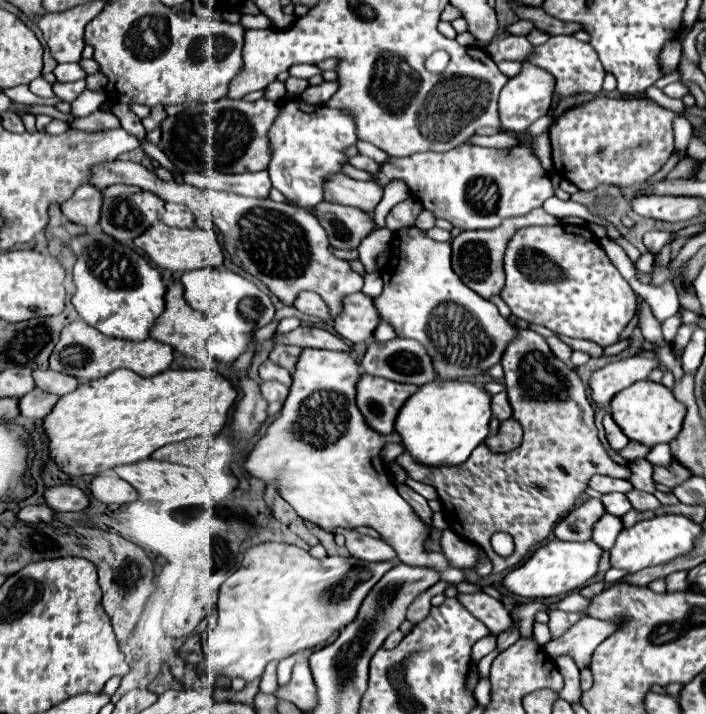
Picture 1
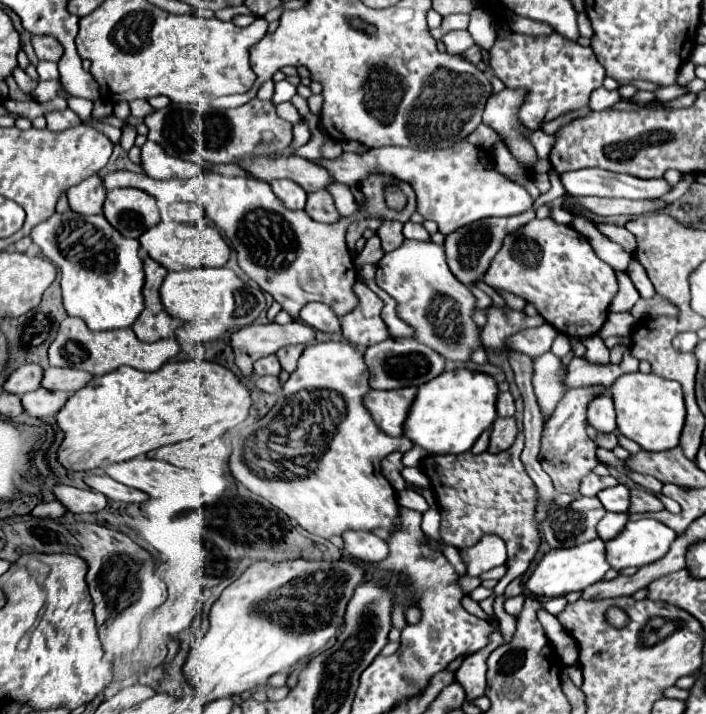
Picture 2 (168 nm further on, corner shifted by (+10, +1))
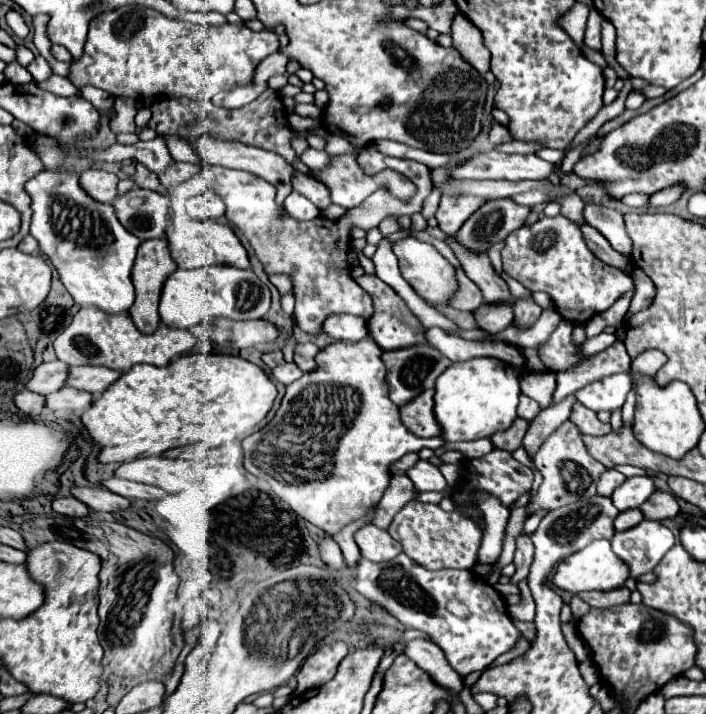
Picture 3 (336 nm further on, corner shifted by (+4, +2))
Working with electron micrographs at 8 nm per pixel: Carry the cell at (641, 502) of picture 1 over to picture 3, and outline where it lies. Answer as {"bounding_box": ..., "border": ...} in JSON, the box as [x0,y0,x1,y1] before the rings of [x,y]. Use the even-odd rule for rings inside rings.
{"bounding_box":[640,490,680,520],"border":[[[656,490],[642,506],[640,506],[642,514],[646,520],[664,520],[664,518],[674,518],[680,510],[674,494],[670,492],[662,492]]]}

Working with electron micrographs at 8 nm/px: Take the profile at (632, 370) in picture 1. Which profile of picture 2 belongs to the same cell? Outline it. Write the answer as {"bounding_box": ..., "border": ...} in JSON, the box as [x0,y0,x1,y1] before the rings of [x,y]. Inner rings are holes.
{"bounding_box":[538,387,606,495],"border":[[[580,387],[580,389],[566,391],[564,397],[560,399],[556,411],[552,413],[552,417],[544,423],[538,461],[540,461],[542,469],[552,477],[558,493],[578,495],[580,481],[588,473],[592,473],[592,469],[598,465],[596,445],[588,437],[584,421],[586,421],[586,403],[590,403],[590,397],[594,399],[594,395],[600,395],[602,391],[606,391],[606,389],[604,387]]]}

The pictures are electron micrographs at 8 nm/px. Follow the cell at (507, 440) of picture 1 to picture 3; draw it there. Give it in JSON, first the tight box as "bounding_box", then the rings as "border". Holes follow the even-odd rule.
{"bounding_box":[492,418,528,452],"border":[[[516,418],[510,426],[510,430],[504,430],[504,432],[496,432],[496,436],[492,436],[492,444],[498,448],[498,450],[506,450],[506,452],[514,452],[520,444],[522,444],[522,438],[528,430],[528,422],[522,420],[522,418]]]}

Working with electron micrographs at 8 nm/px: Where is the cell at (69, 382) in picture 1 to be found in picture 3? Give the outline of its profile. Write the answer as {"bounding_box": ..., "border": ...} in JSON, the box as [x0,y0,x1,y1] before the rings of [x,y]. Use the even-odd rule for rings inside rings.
{"bounding_box":[66,366,120,396],"border":[[[78,366],[70,368],[66,386],[72,386],[76,390],[86,390],[96,396],[104,392],[116,378],[120,378],[120,372],[104,366]]]}

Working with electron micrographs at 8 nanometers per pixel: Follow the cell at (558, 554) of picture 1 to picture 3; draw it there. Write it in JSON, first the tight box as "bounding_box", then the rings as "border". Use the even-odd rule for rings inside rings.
{"bounding_box":[552,540,630,594],"border":[[[596,540],[596,542],[588,544],[584,550],[564,558],[564,562],[560,562],[554,570],[552,584],[560,590],[570,592],[570,594],[578,594],[578,592],[586,592],[586,590],[614,590],[614,588],[620,588],[620,586],[624,586],[628,576],[630,576],[628,566],[612,552],[610,542],[608,540]]]}

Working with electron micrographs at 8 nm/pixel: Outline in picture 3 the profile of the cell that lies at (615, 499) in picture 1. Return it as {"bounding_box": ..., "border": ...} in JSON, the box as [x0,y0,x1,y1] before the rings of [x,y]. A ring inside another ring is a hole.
{"bounding_box":[612,476,656,512],"border":[[[634,476],[614,490],[612,502],[620,512],[632,510],[632,508],[638,508],[642,502],[646,502],[654,490],[656,488],[648,476]]]}

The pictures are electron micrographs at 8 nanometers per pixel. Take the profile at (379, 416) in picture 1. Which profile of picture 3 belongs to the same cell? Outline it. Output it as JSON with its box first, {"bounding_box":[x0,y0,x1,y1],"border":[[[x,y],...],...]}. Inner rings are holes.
{"bounding_box":[400,390,440,438],"border":[[[424,390],[412,402],[400,406],[400,420],[404,422],[404,426],[408,430],[412,430],[412,434],[422,436],[422,438],[430,438],[430,436],[440,434],[440,428],[434,420],[432,396],[434,396],[434,390]]]}

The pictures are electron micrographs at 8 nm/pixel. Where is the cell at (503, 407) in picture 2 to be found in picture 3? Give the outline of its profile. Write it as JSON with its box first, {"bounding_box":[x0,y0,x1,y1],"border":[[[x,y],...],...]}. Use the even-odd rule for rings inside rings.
{"bounding_box":[518,394,540,420],"border":[[[520,394],[518,416],[520,416],[520,418],[524,418],[524,420],[534,420],[534,418],[538,416],[538,412],[540,412],[540,406],[538,406],[532,398],[528,398],[528,396]]]}

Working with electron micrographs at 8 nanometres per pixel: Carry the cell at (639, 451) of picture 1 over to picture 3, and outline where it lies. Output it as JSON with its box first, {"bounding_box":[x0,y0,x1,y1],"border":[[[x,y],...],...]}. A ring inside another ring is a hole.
{"bounding_box":[570,402,612,436],"border":[[[580,402],[574,404],[572,414],[570,414],[570,420],[580,428],[582,434],[588,434],[588,436],[604,436],[604,434],[610,434],[610,430],[612,430],[610,424],[598,422],[596,412],[584,408]]]}

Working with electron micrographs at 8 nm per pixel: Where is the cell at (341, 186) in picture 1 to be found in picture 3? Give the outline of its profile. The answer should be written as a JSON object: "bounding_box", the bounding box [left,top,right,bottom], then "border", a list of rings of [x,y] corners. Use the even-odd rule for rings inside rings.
{"bounding_box":[196,136,294,204],"border":[[[202,136],[196,140],[196,150],[200,154],[200,158],[208,164],[220,164],[226,168],[236,168],[236,170],[244,170],[244,172],[252,172],[260,178],[264,178],[266,182],[272,182],[276,186],[276,202],[282,204],[284,196],[290,194],[290,180],[294,174],[294,166],[290,162],[286,162],[284,158],[280,158],[276,152],[266,152],[262,148],[254,148],[254,146],[246,146],[240,142],[224,142],[224,140],[216,140],[210,136]]]}

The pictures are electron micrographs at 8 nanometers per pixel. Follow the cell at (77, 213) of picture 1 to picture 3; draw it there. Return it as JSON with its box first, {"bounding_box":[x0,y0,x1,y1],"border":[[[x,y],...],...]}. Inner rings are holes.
{"bounding_box":[80,168,118,204],"border":[[[90,168],[80,176],[80,186],[84,186],[84,192],[102,204],[110,204],[118,196],[116,184],[118,184],[118,176],[104,170]]]}

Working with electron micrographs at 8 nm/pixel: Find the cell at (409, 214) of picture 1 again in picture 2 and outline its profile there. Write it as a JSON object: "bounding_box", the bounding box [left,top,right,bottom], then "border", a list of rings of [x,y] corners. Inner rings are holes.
{"bounding_box":[104,171,416,317],"border":[[[114,171],[104,177],[106,189],[134,187],[152,195],[158,203],[170,205],[176,201],[202,203],[206,207],[206,217],[226,235],[230,245],[238,253],[238,265],[254,279],[262,291],[270,293],[282,307],[292,315],[300,317],[300,309],[306,303],[318,301],[326,303],[338,317],[344,317],[354,307],[358,307],[358,297],[352,291],[356,283],[356,265],[348,253],[344,233],[352,221],[358,219],[388,219],[406,223],[416,211],[414,189],[400,181],[384,175],[370,173],[368,179],[360,181],[360,191],[366,191],[366,203],[360,205],[360,211],[352,217],[342,217],[338,223],[318,223],[306,215],[306,211],[286,211],[278,197],[272,193],[270,185],[258,179],[248,177],[224,177],[212,171],[202,171],[190,179],[172,179],[172,181],[154,181],[144,173]],[[398,185],[408,195],[408,205],[404,211],[392,211],[384,203],[384,187]]]}

